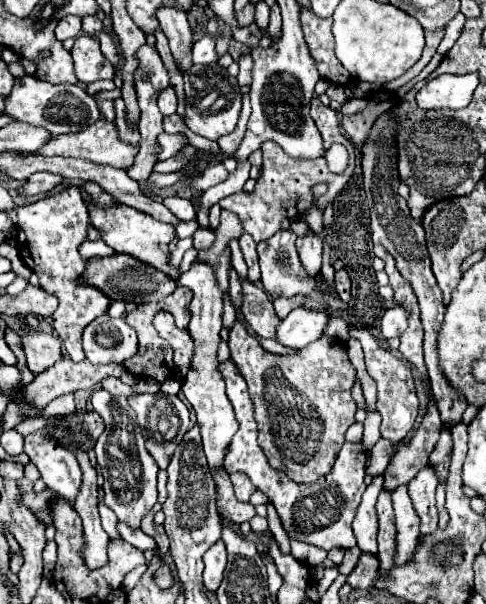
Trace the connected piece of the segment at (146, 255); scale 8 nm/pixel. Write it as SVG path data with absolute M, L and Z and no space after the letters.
M89 202L87 204L89 208L89 216L91 216L91 224L97 228L97 232L101 234L101 238L105 240L105 244L109 244L111 248L115 248L117 252L123 252L123 254L131 254L135 256L137 260L157 268L157 270L163 270L165 274L173 276L173 280L179 278L179 268L171 268L167 262L169 262L169 248L167 244L171 242L171 238L175 236L175 228L171 224L165 224L165 222L159 222L155 220L153 216L141 212L141 210L135 210L135 208L129 208L125 204L117 204L117 206L107 206L107 208L101 208L97 206L95 202Z

